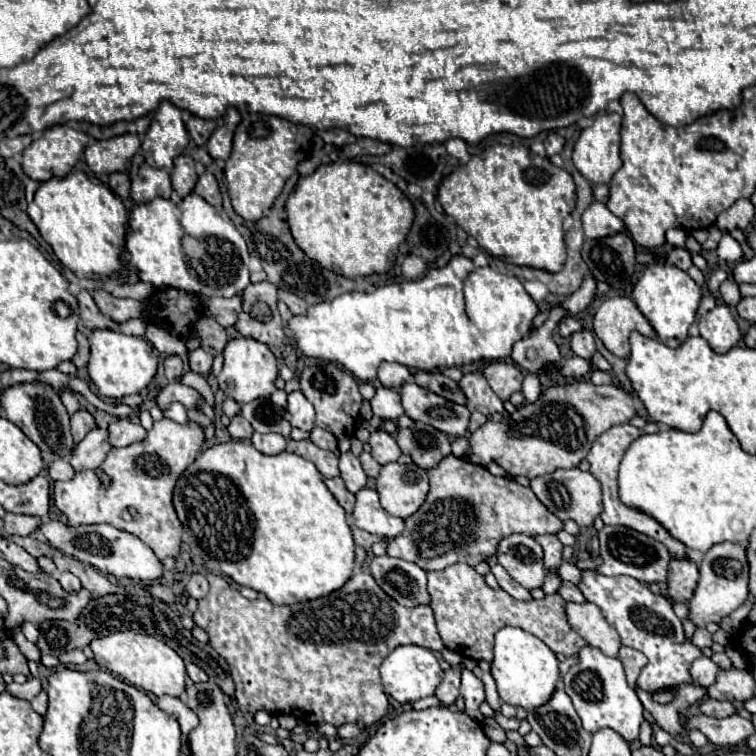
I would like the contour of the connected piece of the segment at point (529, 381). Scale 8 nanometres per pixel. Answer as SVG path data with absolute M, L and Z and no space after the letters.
M527 373L525 381L523 381L523 395L525 395L527 403L533 403L533 401L537 401L537 397L540 397L541 386L539 383L540 382L539 379L537 379L537 375Z

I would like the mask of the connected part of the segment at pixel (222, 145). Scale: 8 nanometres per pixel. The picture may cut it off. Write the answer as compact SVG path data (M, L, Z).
M229 107L225 117L223 117L223 123L213 131L213 135L207 141L207 151L213 159L227 159L229 157L233 131L235 131L239 121L241 121L239 111L235 107Z

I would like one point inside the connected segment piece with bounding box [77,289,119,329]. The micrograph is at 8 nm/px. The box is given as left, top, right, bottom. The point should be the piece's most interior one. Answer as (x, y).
(92, 318)

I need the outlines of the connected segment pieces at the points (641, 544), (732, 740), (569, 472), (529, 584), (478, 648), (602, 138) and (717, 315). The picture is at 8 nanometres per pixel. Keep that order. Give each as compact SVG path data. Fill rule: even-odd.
M605 525L599 531L599 541L601 541L601 567L599 573L603 575L629 575L635 577L637 581L645 583L665 583L667 581L667 565L671 561L671 555L667 547L639 531L633 531L629 527L609 527Z
M737 713L725 719L715 719L707 715L695 715L685 721L685 729L699 729L711 743L729 747L745 741L749 735L755 733L753 725L749 719L739 717Z
M579 467L573 469L557 469L555 473L547 473L541 477L531 479L531 489L537 495L537 499L559 519L573 519L579 527L587 527L593 523L593 519L603 511L601 503L601 483L589 473L581 471Z
M517 533L503 537L497 545L497 561L525 589L535 589L543 585L543 551L533 537Z
M457 563L447 567L445 571L429 571L429 593L431 593L431 609L435 613L437 629L445 647L457 651L463 657L485 659L491 663L493 651L493 635L501 627L521 627L523 631L539 637L553 653L563 653L565 657L575 655L585 641L571 629L565 617L565 601L561 595L545 595L543 599L517 601L503 589L489 589L479 573L471 565Z
M603 113L597 115L593 125L581 131L575 149L573 149L573 165L577 171L591 183L609 183L615 171L621 167L619 159L619 145L621 145L621 115L619 113Z
M717 305L713 311L699 317L697 325L701 337L707 339L715 353L727 353L741 339L737 321L733 319L727 305Z

